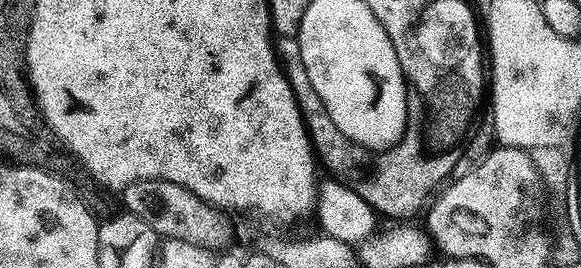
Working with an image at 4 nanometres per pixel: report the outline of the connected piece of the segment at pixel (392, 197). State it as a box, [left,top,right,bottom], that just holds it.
[354,109,449,222]

